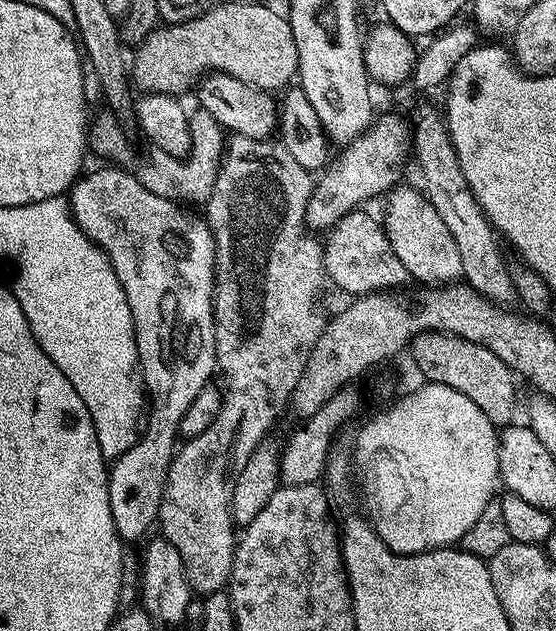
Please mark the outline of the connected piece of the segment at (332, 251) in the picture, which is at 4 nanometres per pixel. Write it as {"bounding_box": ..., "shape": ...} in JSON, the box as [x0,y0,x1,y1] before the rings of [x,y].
{"bounding_box":[323,212,408,295],"shape":[[[363,212],[347,213],[326,234],[323,258],[328,278],[334,284],[336,281],[345,292],[351,293],[347,295],[395,291],[398,285],[408,284],[405,263],[397,259],[397,251],[393,251],[389,243],[386,228]]]}

